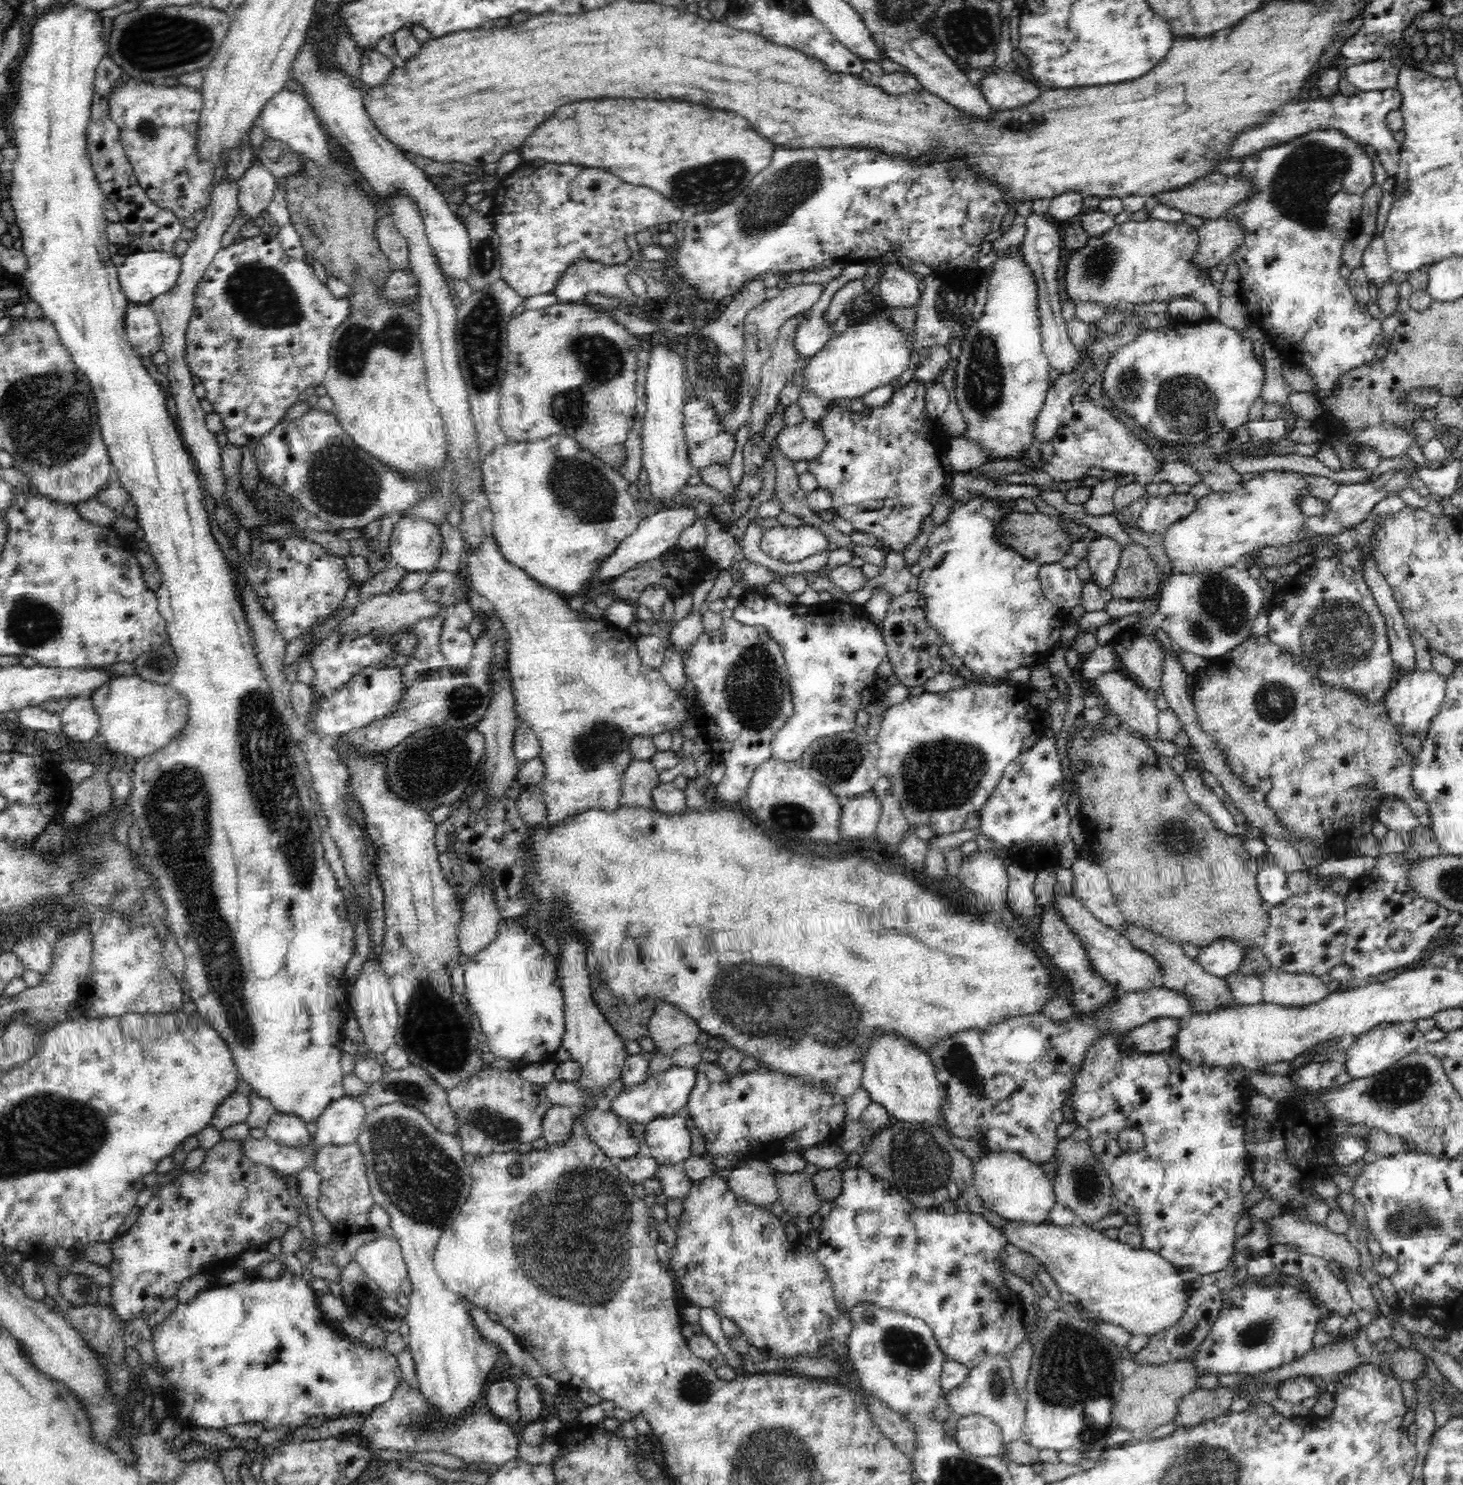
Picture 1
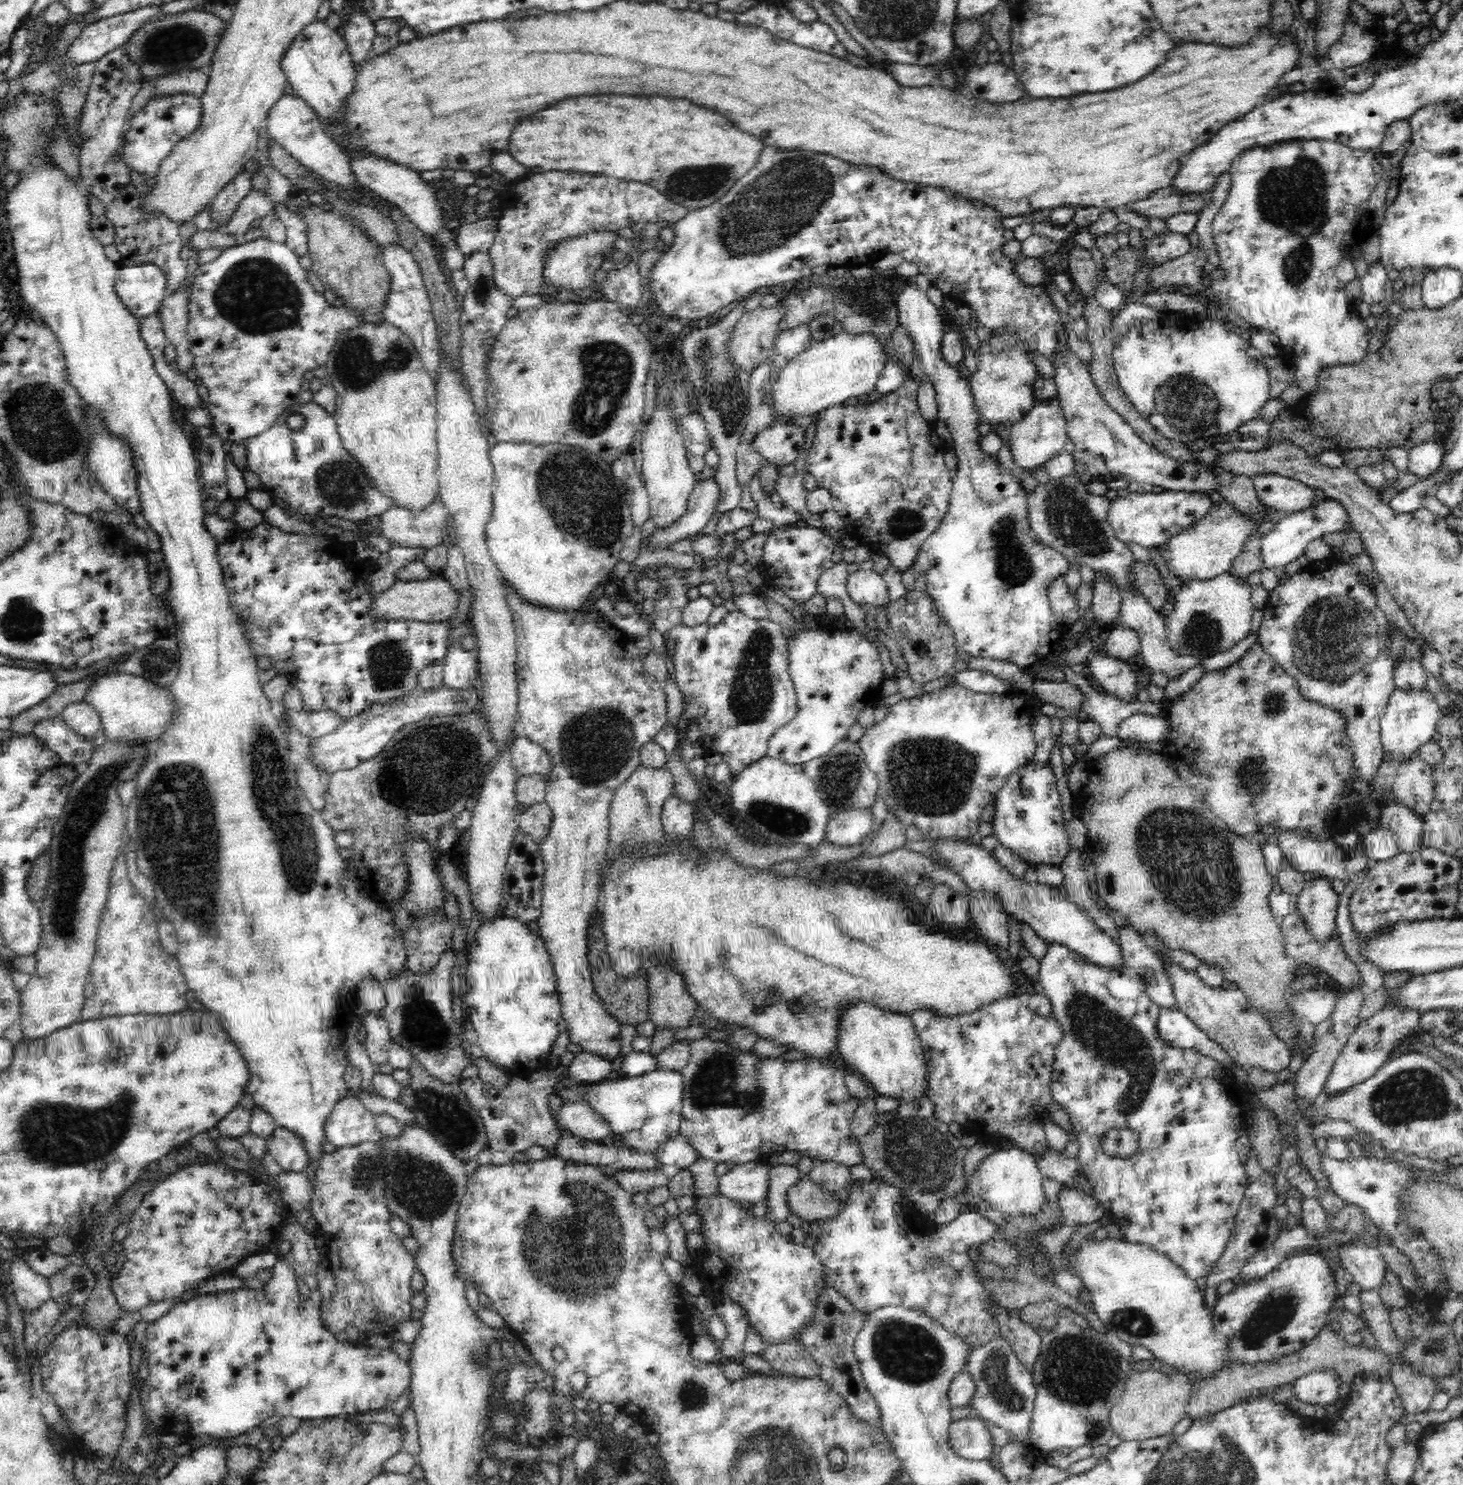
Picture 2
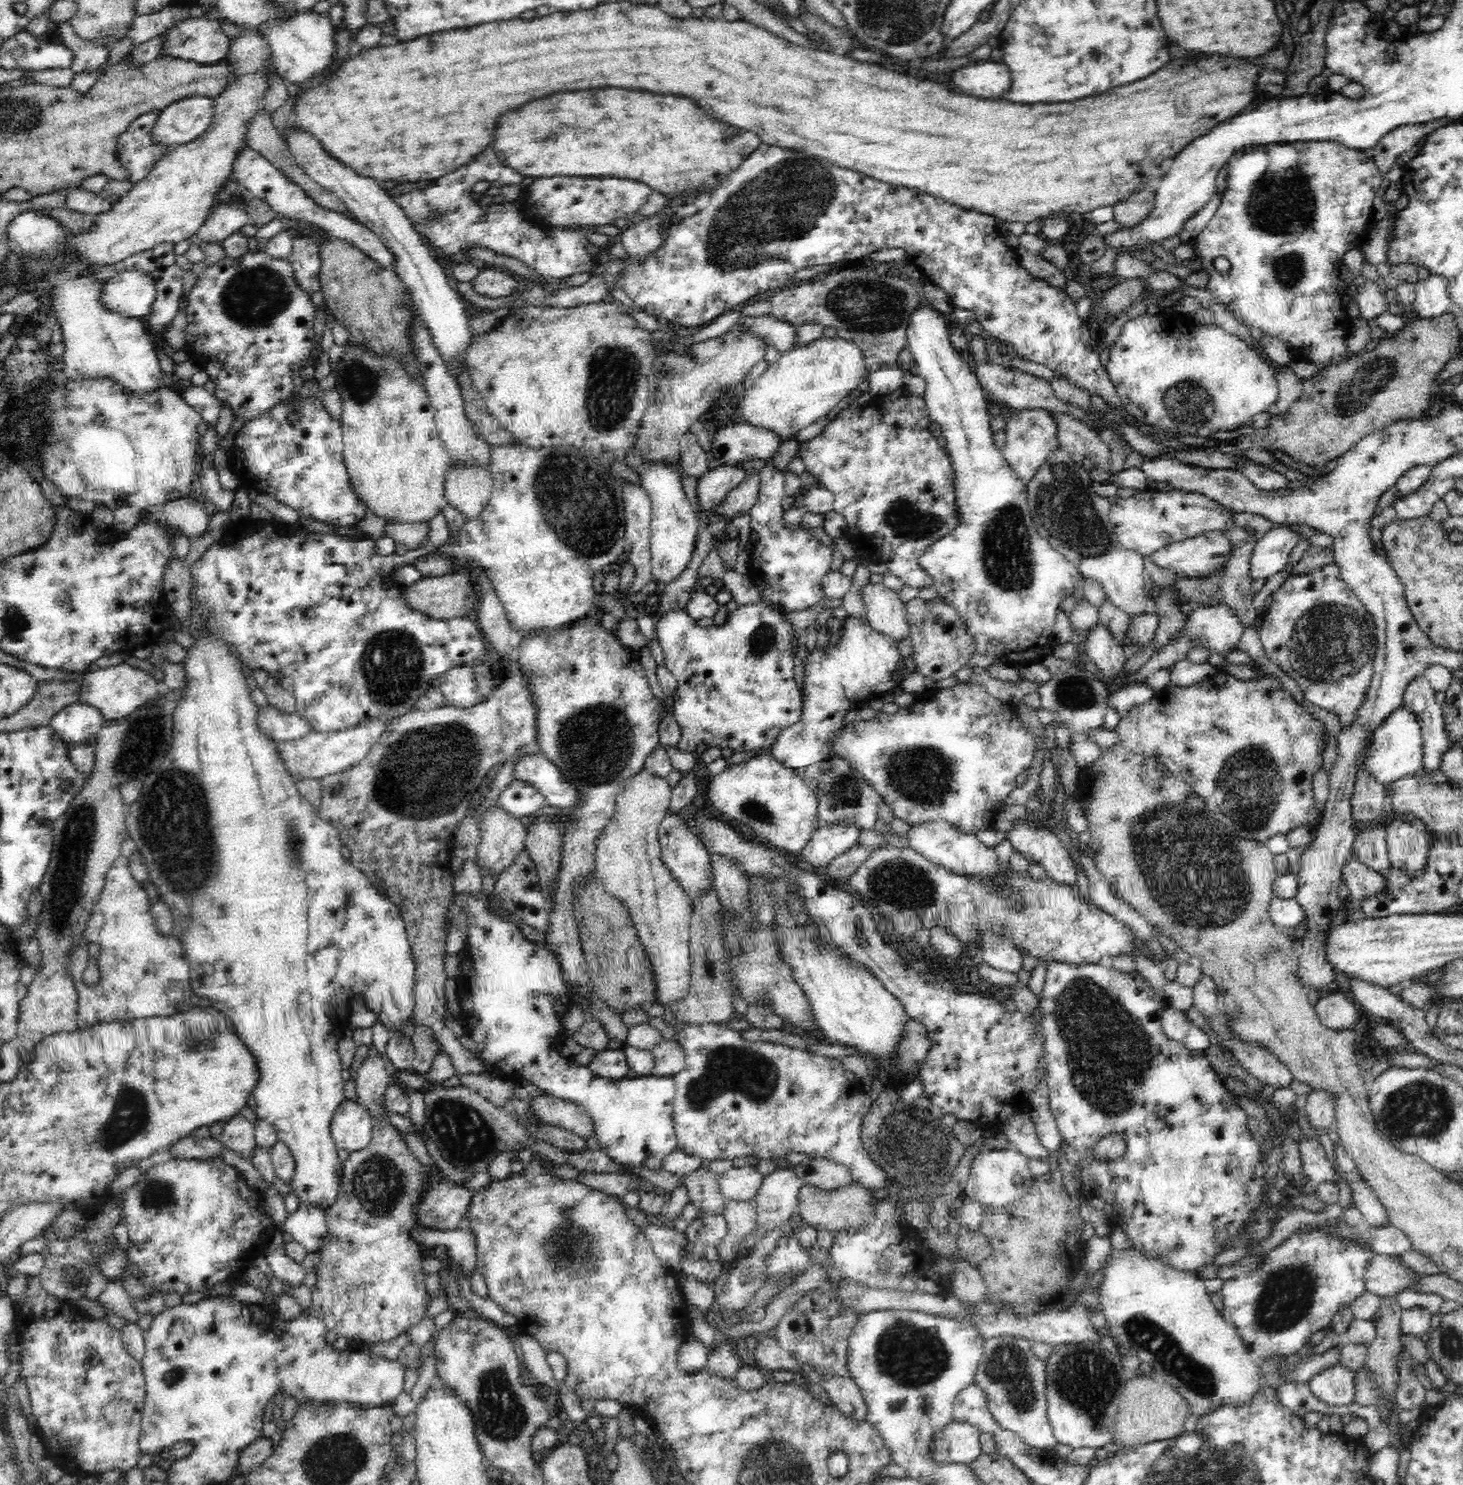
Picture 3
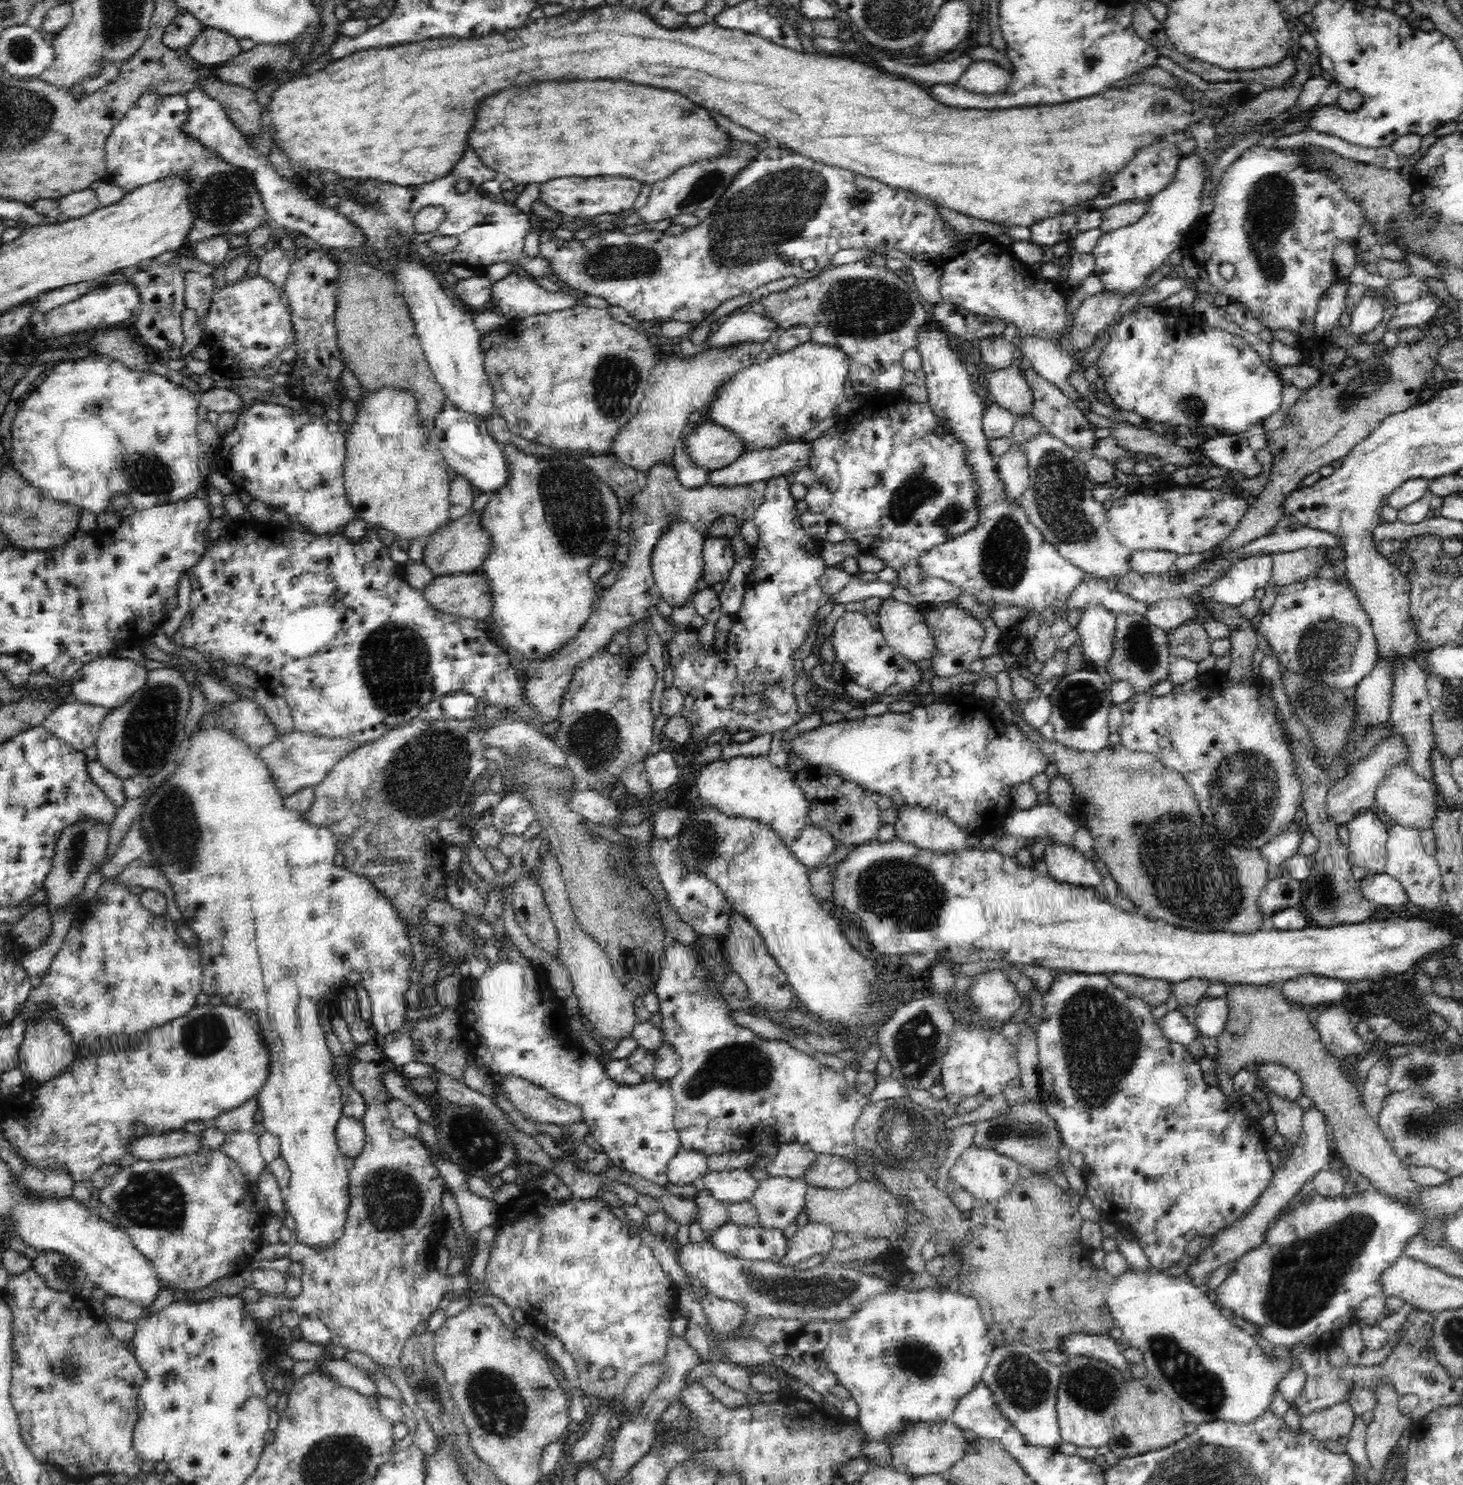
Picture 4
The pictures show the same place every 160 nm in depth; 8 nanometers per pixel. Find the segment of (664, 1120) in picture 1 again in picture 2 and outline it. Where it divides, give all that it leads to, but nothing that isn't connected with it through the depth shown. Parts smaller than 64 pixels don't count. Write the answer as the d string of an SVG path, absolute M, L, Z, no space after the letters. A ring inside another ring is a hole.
M680 1134L672 1140L666 1141L654 1153L664 1168L674 1171L687 1169L699 1157L694 1148L691 1148Z

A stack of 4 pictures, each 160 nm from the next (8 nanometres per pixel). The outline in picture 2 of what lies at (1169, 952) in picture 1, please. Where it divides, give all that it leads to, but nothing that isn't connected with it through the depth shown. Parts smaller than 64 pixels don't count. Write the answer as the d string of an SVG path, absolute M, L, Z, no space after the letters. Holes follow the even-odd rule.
M1167 956L1163 960L1163 968L1176 998L1175 1009L1183 1012L1214 1042L1222 1045L1232 1060L1248 1069L1262 1067L1274 1073L1288 1067L1290 1053L1287 1052L1286 1043L1271 1032L1270 1025L1255 1013L1239 990L1226 990L1226 987L1221 986L1210 987L1202 981L1197 970L1184 970L1173 964Z

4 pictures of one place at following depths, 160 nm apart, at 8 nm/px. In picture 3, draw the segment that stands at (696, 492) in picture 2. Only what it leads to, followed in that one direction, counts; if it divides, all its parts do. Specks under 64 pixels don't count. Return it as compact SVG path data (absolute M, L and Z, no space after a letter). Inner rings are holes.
M721 465L709 469L697 480L698 506L702 512L712 513L712 510L722 504L722 500L733 489L742 483L747 470L740 465Z

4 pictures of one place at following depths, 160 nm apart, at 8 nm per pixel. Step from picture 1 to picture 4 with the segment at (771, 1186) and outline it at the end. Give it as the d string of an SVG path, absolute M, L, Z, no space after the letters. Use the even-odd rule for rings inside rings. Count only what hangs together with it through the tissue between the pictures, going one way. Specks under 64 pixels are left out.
M748 1169L710 1170L699 1181L700 1186L710 1190L712 1197L720 1202L731 1203L749 1201L758 1188L758 1184L759 1181Z

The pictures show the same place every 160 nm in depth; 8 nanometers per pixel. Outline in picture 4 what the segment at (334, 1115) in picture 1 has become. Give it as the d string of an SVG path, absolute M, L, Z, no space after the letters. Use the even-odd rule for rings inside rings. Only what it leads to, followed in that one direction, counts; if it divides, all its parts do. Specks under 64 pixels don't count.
M343 1114L338 1119L335 1137L338 1148L345 1158L355 1159L362 1152L365 1145L363 1122Z

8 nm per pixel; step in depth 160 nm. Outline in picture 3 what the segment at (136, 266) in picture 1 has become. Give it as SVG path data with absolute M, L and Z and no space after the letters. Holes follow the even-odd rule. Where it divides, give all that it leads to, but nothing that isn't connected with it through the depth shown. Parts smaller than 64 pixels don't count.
M126 269L104 284L98 302L122 317L140 319L150 315L156 294L157 287L150 274Z

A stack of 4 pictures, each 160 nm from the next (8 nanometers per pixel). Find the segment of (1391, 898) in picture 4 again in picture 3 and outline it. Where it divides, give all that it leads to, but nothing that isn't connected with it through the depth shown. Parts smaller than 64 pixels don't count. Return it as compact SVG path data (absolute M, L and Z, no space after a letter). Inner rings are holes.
M1353 848L1349 854L1349 860L1343 868L1341 880L1347 884L1352 898L1357 902L1362 898L1381 893L1387 885L1382 873L1375 872L1358 861Z

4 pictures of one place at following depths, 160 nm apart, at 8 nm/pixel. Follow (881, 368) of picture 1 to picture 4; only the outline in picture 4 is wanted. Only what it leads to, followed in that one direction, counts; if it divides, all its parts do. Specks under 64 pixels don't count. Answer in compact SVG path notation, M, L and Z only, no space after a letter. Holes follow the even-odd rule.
M808 341L785 353L777 353L763 363L751 364L732 375L724 384L720 398L711 400L710 420L721 428L726 428L738 436L743 444L743 452L776 448L783 442L790 443L814 428L824 418L831 415L834 408L844 400L844 383L854 366L846 359L846 353L834 345L822 345Z

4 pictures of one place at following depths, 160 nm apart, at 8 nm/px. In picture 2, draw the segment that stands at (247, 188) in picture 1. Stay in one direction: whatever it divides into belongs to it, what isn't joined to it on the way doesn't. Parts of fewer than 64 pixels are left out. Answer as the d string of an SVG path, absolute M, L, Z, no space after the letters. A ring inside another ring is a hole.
M251 188L251 191L240 201L236 207L235 213L227 222L225 227L220 231L224 234L234 235L239 242L243 240L244 234L250 228L250 224L258 218L264 218L271 214L272 198L264 191L258 191L256 188Z

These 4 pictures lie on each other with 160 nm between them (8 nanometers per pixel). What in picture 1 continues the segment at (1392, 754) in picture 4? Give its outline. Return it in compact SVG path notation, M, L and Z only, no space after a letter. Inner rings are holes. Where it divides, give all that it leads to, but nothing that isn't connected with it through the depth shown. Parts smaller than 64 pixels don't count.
M1434 670L1418 671L1393 682L1392 688L1384 698L1384 703L1386 703L1390 723L1396 726L1401 736L1410 734L1423 737L1430 728L1430 721L1438 714L1444 697L1445 678Z

